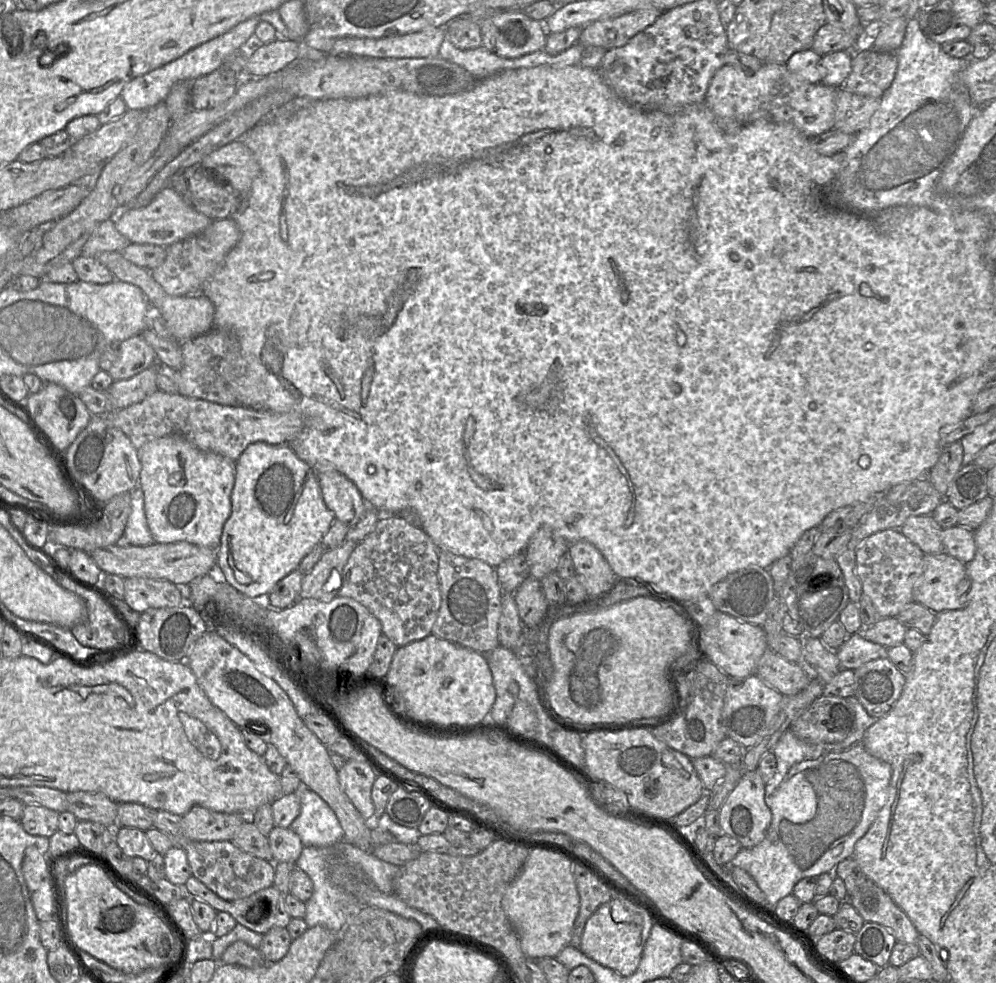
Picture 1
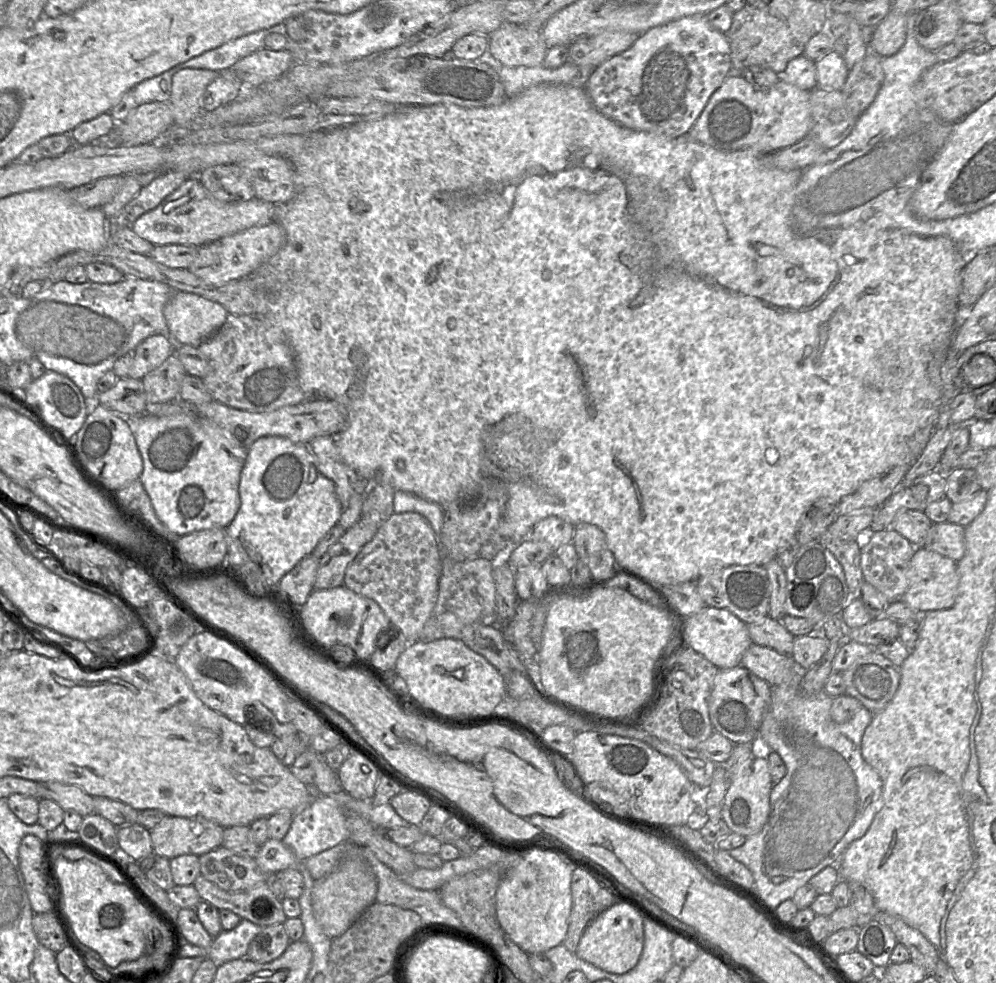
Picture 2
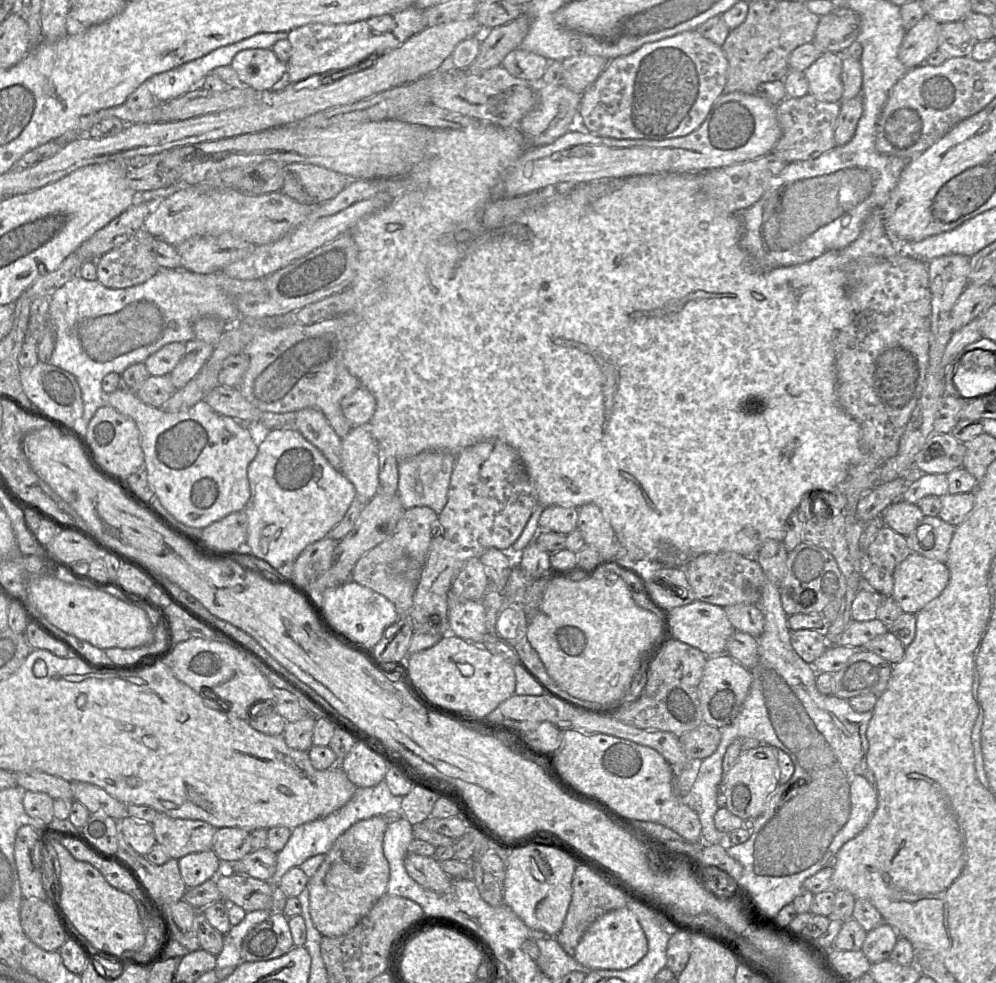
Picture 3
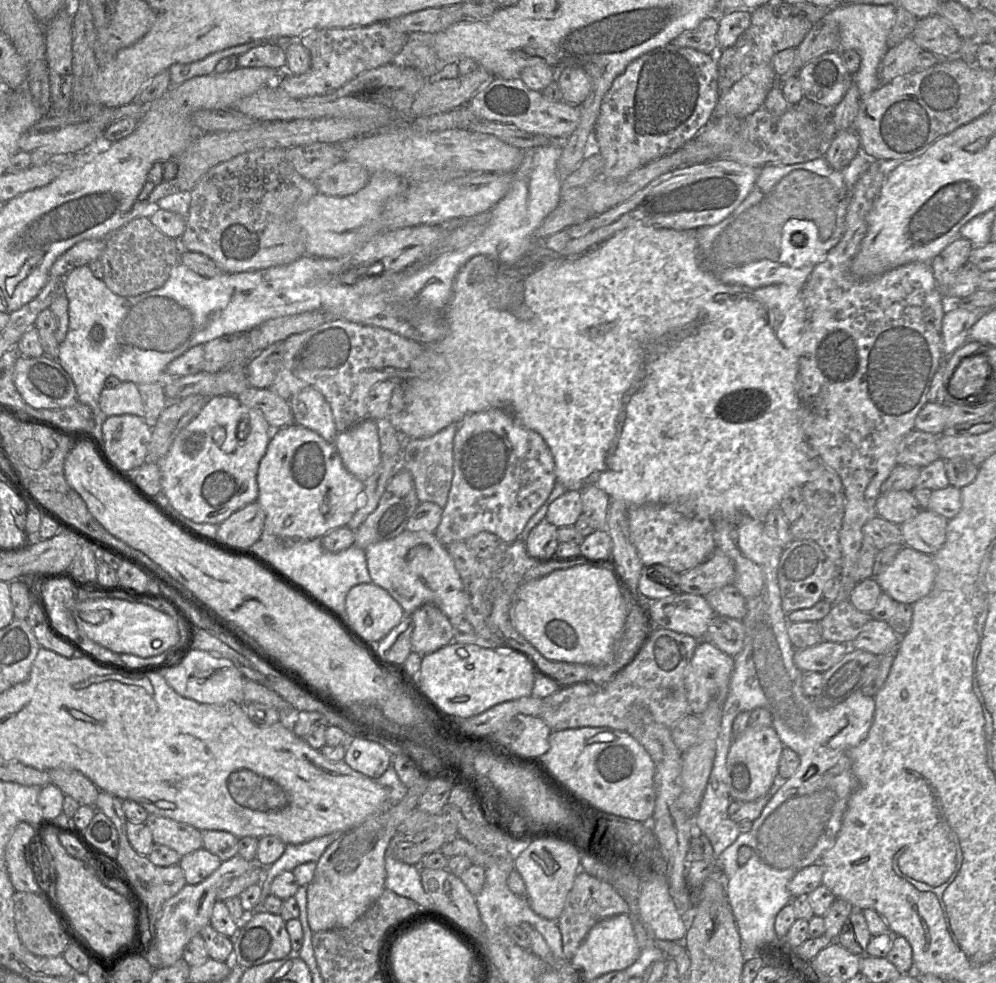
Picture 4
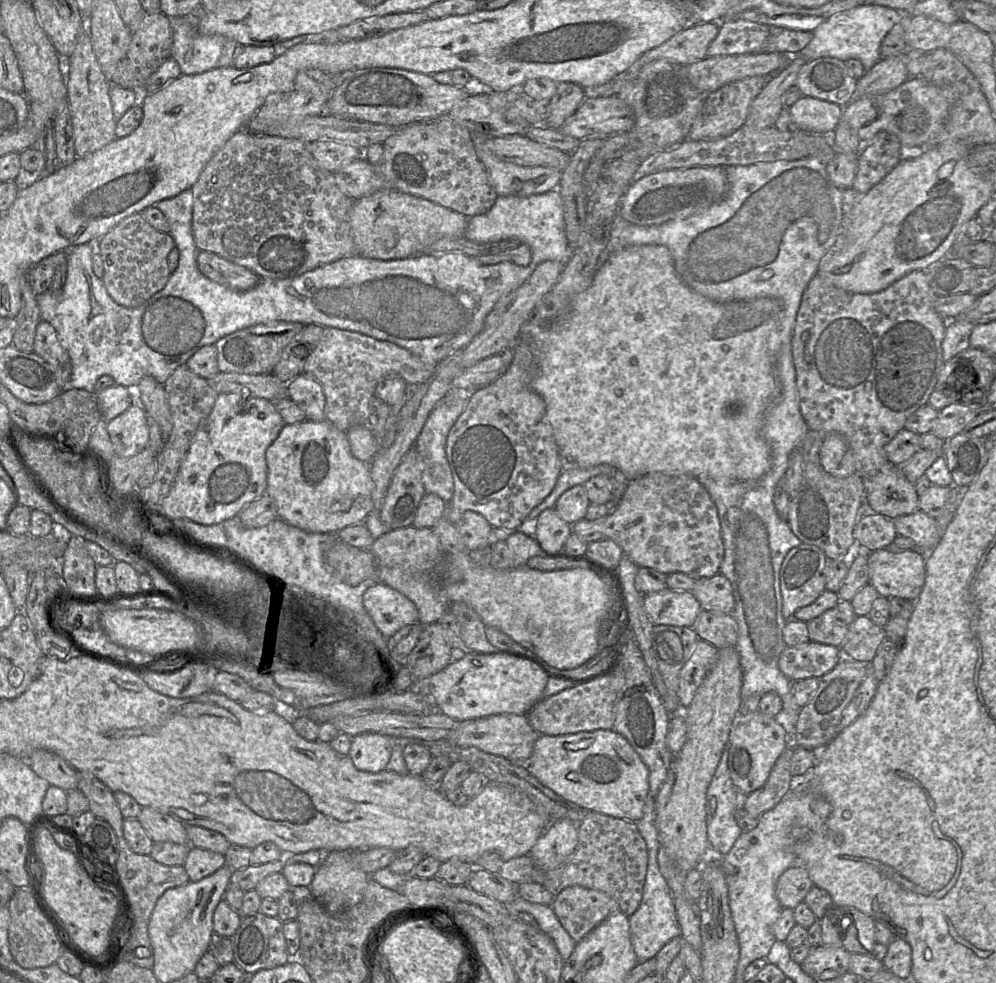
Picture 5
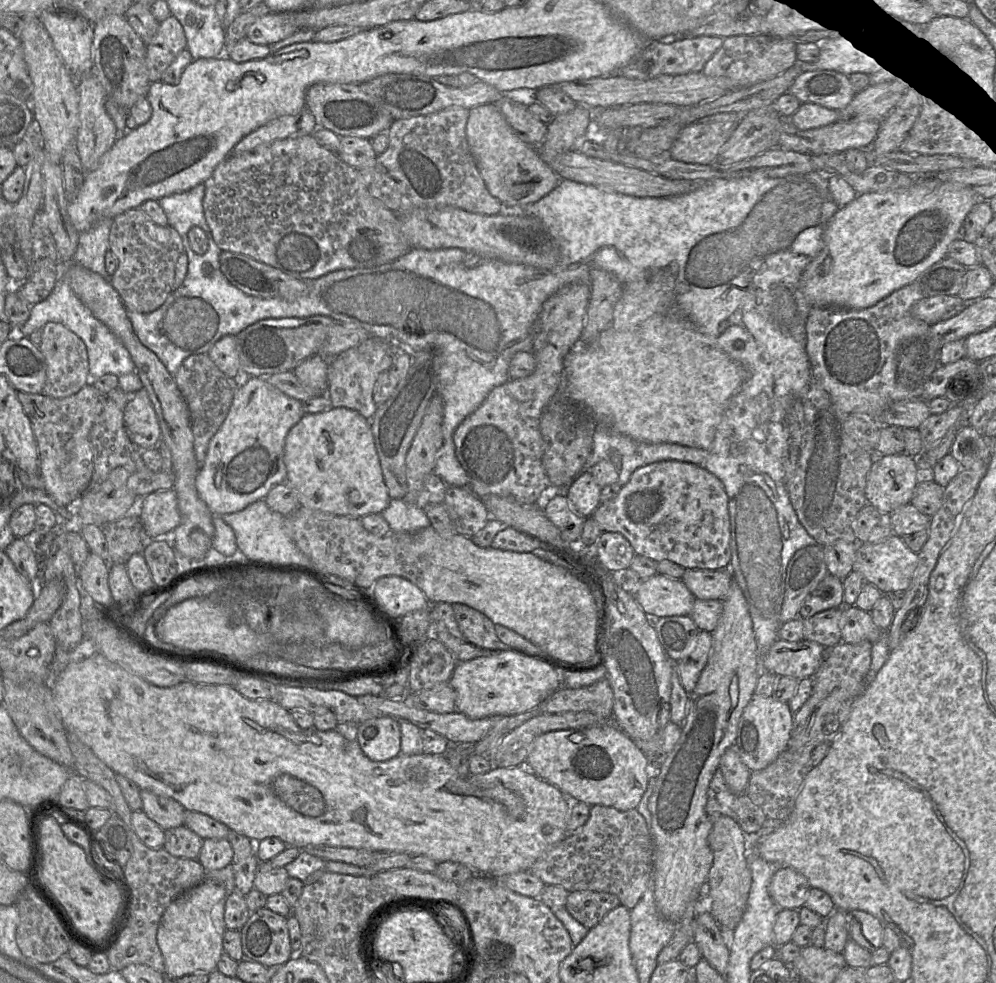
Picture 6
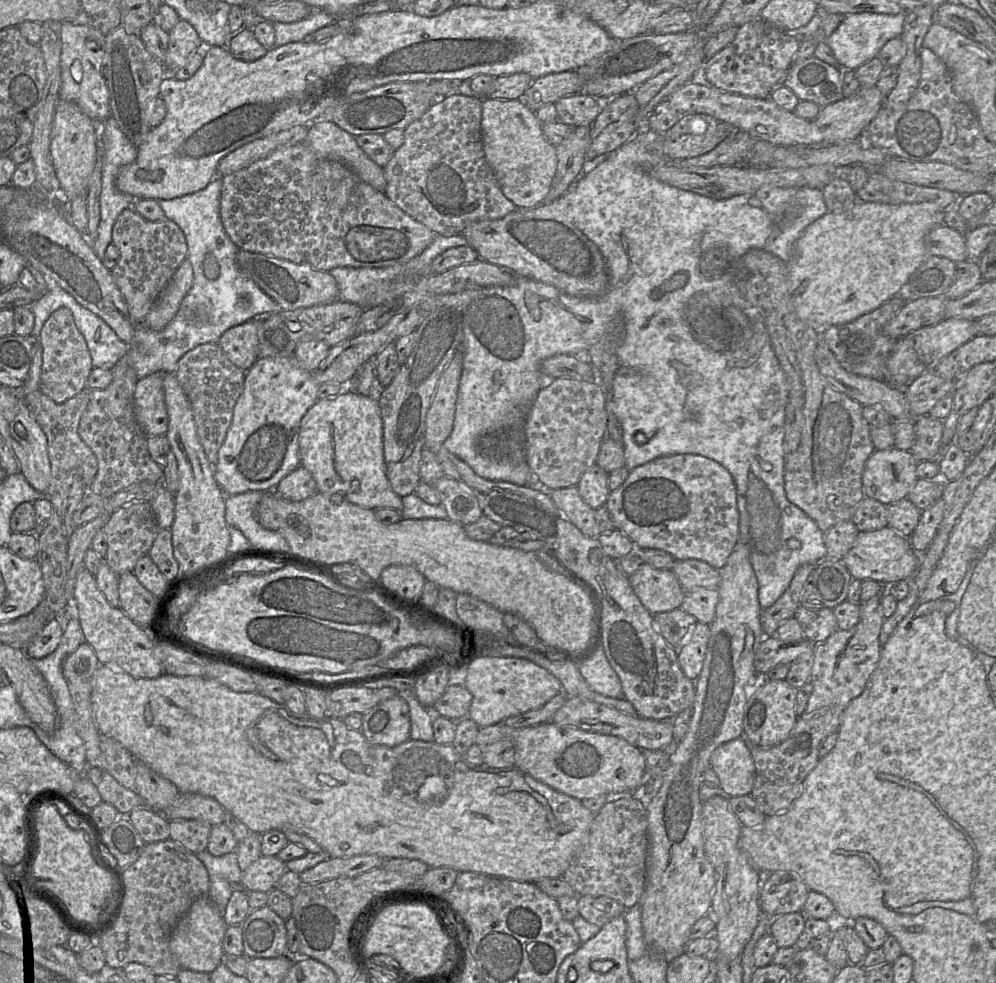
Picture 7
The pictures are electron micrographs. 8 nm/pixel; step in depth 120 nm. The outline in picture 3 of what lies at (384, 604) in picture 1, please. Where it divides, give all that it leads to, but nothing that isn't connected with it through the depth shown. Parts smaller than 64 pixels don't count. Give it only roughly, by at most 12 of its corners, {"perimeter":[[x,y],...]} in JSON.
{"perimeter":[[405,510],[392,534],[356,562],[350,580],[408,616],[417,585],[390,564],[425,562],[438,516]]}

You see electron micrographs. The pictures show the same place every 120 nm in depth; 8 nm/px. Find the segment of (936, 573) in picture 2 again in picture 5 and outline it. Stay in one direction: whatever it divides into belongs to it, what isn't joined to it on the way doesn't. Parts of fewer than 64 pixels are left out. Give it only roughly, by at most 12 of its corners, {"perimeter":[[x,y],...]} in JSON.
{"perimeter":[[918,548],[869,552],[879,595],[915,601],[926,579]]}

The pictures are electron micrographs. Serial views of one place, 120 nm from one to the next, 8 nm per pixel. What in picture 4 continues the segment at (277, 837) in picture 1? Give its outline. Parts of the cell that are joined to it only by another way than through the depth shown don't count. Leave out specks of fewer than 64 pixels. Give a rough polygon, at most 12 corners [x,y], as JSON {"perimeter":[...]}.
{"perimeter":[[236,855],[186,884],[155,924],[160,967],[183,958],[210,924],[218,888],[256,862]]}

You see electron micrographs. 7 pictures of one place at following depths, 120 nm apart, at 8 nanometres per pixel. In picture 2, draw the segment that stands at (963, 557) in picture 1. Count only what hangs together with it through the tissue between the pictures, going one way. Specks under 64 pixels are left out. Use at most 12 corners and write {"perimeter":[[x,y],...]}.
{"perimeter":[[932,523],[922,548],[957,563],[966,550],[963,526]]}

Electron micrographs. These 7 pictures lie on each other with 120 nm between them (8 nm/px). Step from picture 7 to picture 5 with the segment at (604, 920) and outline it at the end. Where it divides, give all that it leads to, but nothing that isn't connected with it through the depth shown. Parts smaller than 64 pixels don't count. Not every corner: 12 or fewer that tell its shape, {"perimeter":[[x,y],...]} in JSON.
{"perimeter":[[569,886],[555,895],[555,915],[580,942],[620,911],[608,894]]}

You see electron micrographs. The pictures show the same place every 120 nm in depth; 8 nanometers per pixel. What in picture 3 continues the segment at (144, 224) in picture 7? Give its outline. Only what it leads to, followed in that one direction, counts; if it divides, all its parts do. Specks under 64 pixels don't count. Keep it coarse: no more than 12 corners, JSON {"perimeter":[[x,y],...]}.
{"perimeter":[[142,227],[96,260],[97,281],[122,289],[160,267]]}

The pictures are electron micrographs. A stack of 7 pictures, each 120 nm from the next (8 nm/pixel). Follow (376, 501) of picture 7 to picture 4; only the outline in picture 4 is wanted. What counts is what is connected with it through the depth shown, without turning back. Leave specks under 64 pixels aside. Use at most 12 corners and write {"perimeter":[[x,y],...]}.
{"perimeter":[[292,422],[257,471],[264,533],[347,526],[365,483],[334,443]]}

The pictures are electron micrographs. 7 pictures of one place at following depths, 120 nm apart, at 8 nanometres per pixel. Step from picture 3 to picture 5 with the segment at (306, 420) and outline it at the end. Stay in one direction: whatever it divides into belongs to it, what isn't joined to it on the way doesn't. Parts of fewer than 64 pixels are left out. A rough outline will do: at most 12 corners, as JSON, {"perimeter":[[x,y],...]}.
{"perimeter":[[301,373],[287,384],[287,396],[306,419],[326,420],[323,387]]}

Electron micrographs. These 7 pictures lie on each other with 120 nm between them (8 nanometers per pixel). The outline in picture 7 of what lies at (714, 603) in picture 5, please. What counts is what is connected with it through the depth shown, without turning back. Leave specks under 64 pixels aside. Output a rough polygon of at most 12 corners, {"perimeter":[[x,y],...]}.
{"perimeter":[[696,559],[672,571],[686,591],[718,588],[719,570]]}

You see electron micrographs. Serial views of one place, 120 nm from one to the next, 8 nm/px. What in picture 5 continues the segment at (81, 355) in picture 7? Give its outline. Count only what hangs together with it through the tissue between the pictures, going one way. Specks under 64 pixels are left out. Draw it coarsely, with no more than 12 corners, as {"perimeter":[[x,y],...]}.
{"perimeter":[[38,323],[33,351],[69,387],[71,359],[51,323]]}

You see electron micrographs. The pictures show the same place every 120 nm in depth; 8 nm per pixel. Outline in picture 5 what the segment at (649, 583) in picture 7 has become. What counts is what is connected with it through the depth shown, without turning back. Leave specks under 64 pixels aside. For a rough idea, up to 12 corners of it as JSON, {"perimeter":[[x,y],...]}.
{"perimeter":[[690,591],[644,595],[654,625],[693,627],[702,608]]}

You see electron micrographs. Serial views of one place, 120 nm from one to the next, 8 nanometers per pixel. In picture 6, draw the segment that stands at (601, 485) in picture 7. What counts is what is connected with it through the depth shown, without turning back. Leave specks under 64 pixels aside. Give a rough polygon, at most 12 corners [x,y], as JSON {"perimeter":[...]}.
{"perimeter":[[589,470],[564,492],[572,508],[587,518],[601,503],[602,488]]}

